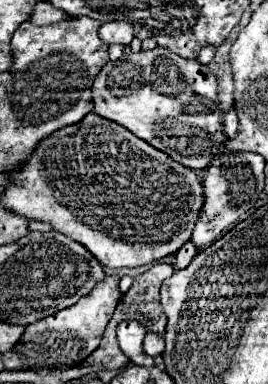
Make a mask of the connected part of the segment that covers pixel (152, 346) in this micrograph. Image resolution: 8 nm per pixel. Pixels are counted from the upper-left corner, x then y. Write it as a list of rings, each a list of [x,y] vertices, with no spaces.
[[[147,333],[145,339],[143,339],[143,349],[147,355],[151,357],[157,357],[157,355],[163,355],[165,351],[165,343],[161,337],[157,337],[155,333]]]

